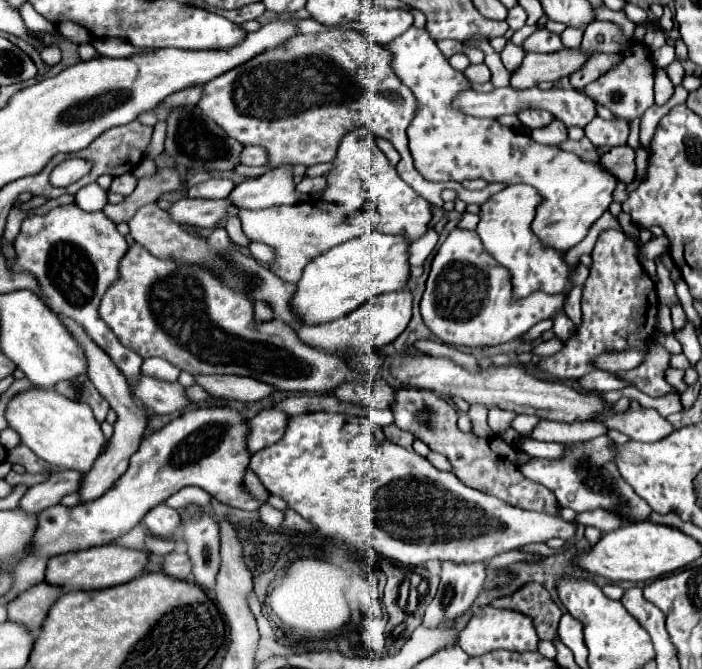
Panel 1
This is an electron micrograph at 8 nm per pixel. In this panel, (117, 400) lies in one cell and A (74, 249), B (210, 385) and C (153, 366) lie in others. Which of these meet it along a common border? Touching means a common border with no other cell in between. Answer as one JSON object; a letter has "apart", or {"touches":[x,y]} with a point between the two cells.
{"A":{"touches":[98,346]},"B":"apart","C":"apart"}

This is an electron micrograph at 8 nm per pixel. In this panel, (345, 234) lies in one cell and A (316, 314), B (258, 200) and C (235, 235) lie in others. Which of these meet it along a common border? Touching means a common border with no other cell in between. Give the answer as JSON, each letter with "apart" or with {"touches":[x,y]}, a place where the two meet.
{"A":{"touches":[310,261]},"B":{"touches":[272,205]},"C":{"touches":[242,229]}}

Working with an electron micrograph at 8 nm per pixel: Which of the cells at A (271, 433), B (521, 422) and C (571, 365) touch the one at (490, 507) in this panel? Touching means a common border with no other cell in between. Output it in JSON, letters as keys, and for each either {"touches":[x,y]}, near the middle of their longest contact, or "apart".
{"A":{"touches":[276,441]},"B":"apart","C":"apart"}

